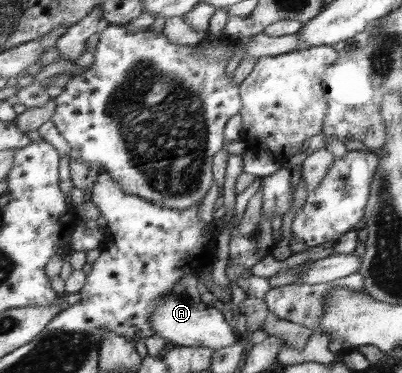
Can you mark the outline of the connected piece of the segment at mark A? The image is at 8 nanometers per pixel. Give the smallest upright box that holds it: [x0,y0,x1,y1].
[151,273,237,351]

